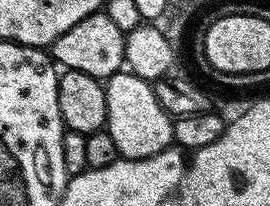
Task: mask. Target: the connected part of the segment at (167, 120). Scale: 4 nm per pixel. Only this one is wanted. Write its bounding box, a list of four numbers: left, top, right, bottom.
[104,70,174,159]

